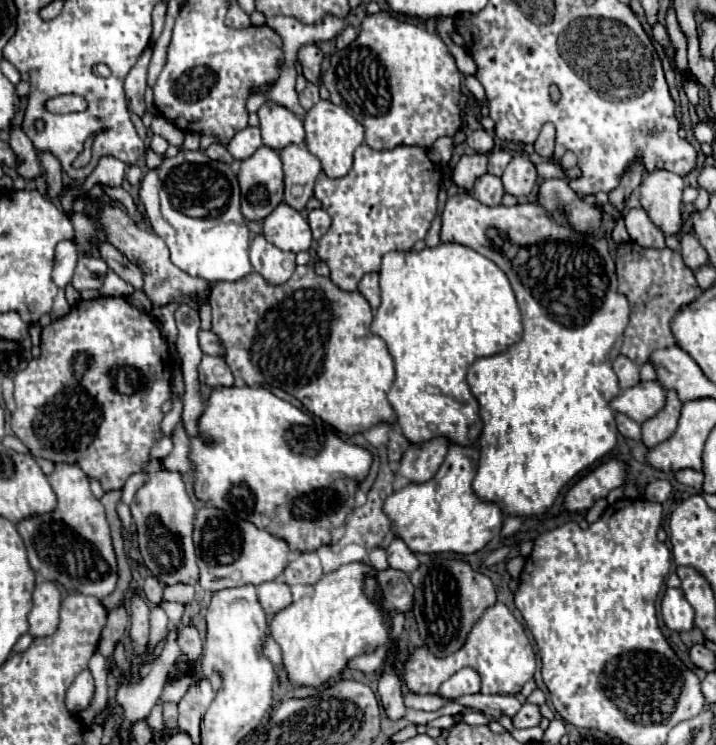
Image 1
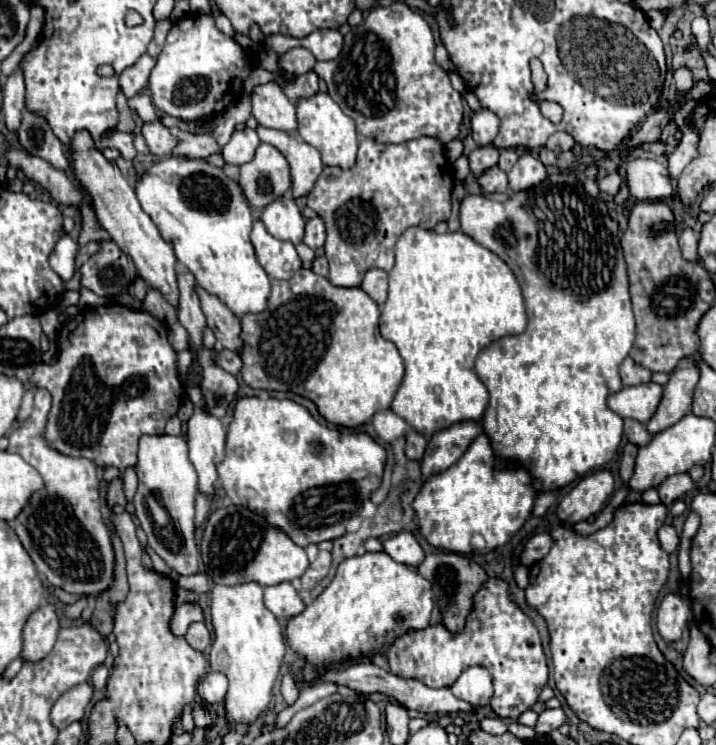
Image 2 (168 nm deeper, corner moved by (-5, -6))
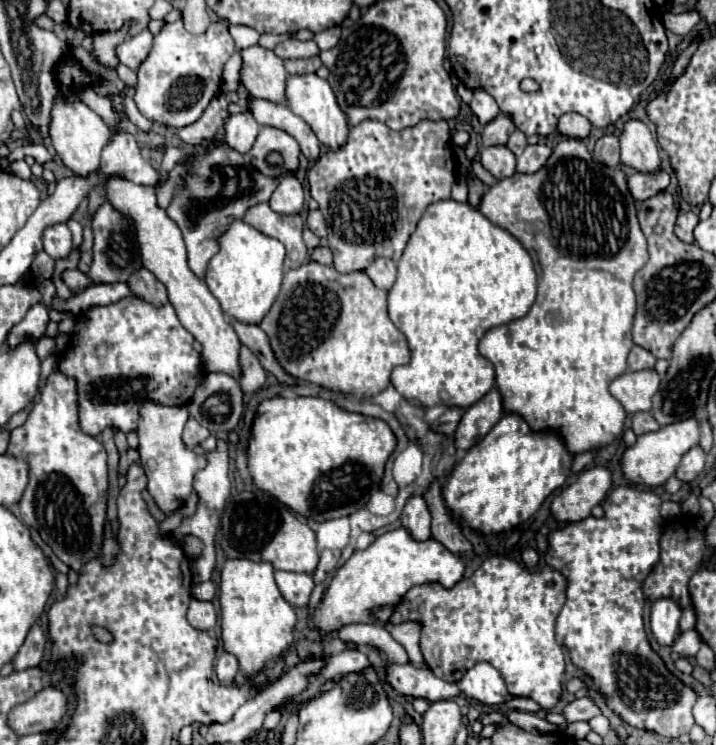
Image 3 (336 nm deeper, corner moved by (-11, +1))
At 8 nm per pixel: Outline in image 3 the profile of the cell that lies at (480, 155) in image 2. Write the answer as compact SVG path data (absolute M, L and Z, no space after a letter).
M500 114L500 118L492 120L490 124L484 126L482 130L482 146L504 146L510 138L510 134L514 132L512 120L506 114Z

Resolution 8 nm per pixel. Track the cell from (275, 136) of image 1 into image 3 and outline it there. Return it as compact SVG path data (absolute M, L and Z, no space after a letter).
M250 46L242 50L242 84L248 88L252 98L262 98L274 104L286 102L286 80L288 74L284 64L272 50Z

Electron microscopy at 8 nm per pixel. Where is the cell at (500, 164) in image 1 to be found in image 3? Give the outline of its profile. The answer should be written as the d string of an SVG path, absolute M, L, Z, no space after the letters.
M516 130L516 132L510 136L510 140L508 140L506 148L508 148L508 150L512 150L512 154L514 154L514 156L520 156L520 154L522 154L522 150L526 148L526 136L524 136L524 134L520 134L520 130Z

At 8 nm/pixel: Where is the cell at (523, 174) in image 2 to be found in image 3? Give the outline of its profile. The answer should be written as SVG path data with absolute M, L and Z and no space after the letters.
M534 144L534 146L526 146L522 156L518 158L518 164L516 164L516 172L522 172L522 174L534 174L538 172L546 160L550 158L552 154L552 148L548 148L546 144Z

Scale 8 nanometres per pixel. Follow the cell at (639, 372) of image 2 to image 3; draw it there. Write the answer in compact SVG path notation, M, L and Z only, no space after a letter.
M634 346L630 350L628 370L646 370L646 368L654 368L654 364L656 364L656 358L648 350L644 350L640 346Z

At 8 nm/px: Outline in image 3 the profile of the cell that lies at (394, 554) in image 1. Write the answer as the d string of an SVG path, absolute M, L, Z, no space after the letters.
M410 498L402 512L402 526L410 532L410 536L418 542L430 538L430 514L424 498Z

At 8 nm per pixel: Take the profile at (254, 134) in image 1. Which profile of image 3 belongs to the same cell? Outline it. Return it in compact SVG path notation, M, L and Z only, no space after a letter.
M250 112L232 114L226 122L226 144L236 152L246 154L254 146L258 130L260 126Z

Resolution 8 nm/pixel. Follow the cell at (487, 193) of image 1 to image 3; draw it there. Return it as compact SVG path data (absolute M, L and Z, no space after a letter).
M490 146L480 152L482 166L496 178L504 180L516 172L516 158L506 146Z

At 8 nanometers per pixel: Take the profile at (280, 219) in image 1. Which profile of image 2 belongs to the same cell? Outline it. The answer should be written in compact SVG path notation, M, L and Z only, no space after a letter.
M284 193L278 201L272 201L266 205L260 217L268 229L270 235L290 241L290 243L300 243L304 239L304 217L292 197L292 193Z

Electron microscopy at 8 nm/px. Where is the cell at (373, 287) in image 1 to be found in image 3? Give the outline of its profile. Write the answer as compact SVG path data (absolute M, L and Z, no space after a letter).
M376 258L372 262L372 266L368 266L366 274L370 276L370 280L374 282L376 288L390 290L396 280L396 264L390 258Z

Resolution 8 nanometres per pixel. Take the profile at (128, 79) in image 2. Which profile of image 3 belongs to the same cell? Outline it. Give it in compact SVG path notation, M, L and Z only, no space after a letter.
M144 30L144 32L132 36L130 40L122 42L120 46L116 46L116 54L124 66L128 66L130 70L138 70L140 64L148 58L148 54L152 50L152 42L154 42L154 38L152 38L150 30Z

